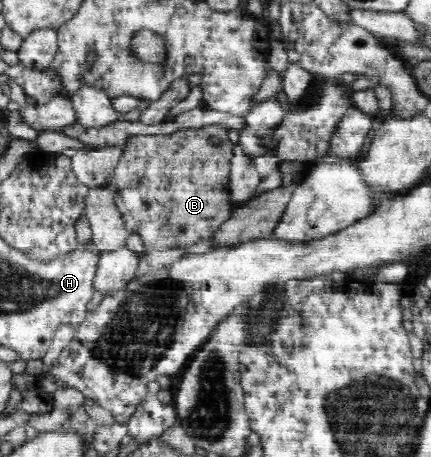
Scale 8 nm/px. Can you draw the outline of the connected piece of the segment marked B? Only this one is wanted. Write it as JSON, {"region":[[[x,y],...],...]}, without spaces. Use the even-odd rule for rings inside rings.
{"region":[[[210,124],[202,126],[200,128],[186,128],[179,129],[176,132],[170,133],[142,133],[132,132],[128,136],[122,138],[122,145],[120,145],[122,151],[122,160],[116,165],[113,170],[109,182],[106,186],[114,193],[115,203],[120,210],[120,213],[125,218],[128,234],[138,234],[142,244],[144,245],[145,252],[152,252],[152,250],[172,250],[172,248],[186,248],[186,246],[192,246],[200,242],[200,240],[208,240],[212,237],[212,234],[216,232],[216,228],[223,222],[226,222],[233,214],[231,207],[231,164],[234,156],[234,137],[233,133],[230,133],[224,125]],[[211,135],[217,135],[220,142],[217,145],[213,145],[208,142],[208,138]]]}

